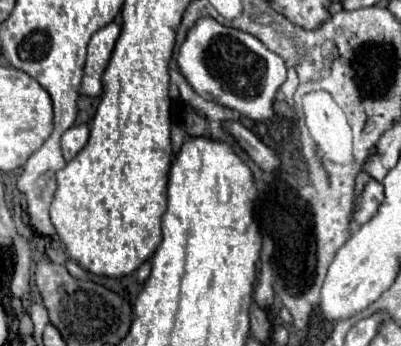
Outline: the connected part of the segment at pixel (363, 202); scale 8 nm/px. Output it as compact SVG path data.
M370 180L364 186L364 192L360 192L360 196L354 202L354 222L356 224L368 222L374 216L374 212L378 210L382 198L384 198L382 184L376 182L376 180Z

